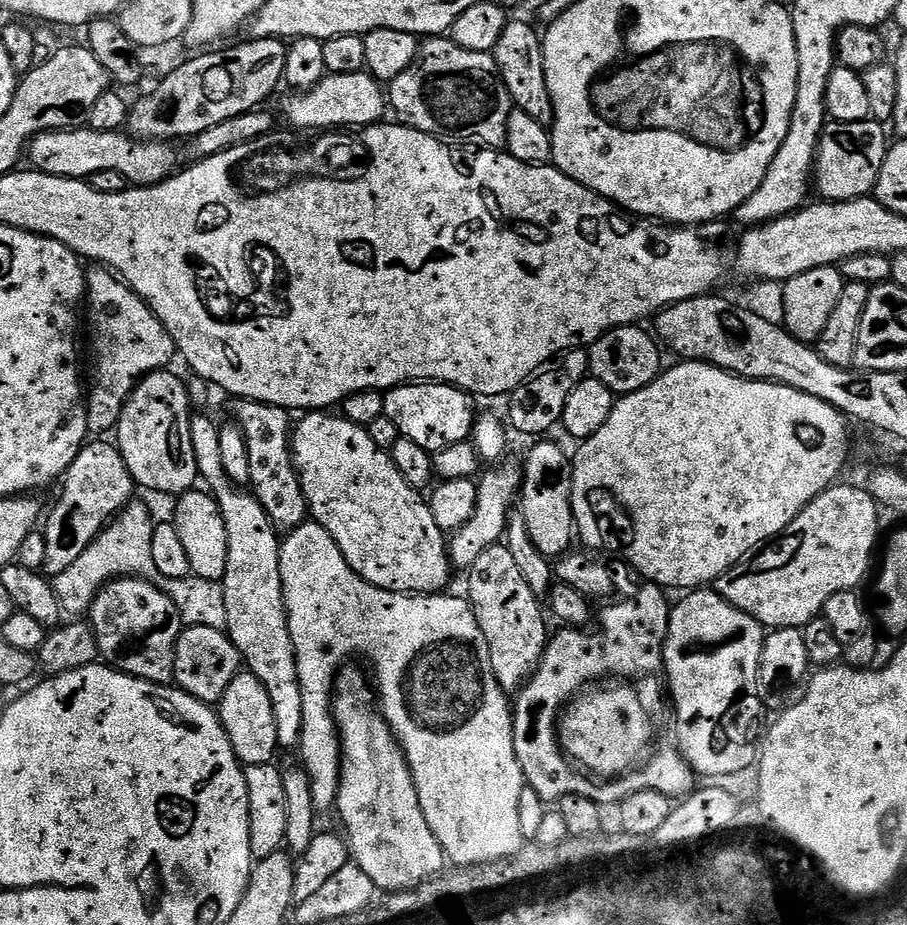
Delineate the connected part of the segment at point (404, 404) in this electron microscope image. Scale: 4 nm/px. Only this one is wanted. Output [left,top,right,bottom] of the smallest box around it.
[384,382,477,452]

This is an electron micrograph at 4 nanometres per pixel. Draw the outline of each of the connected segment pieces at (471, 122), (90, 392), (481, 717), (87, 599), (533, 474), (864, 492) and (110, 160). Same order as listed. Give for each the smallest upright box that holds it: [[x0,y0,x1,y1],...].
[[386,35,514,150],[86,266,177,438],[280,522,526,865],[50,502,160,618],[518,438,574,558],[715,482,881,629],[26,126,177,186]]

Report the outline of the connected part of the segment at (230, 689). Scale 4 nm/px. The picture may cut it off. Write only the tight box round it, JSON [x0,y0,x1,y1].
[218,671,278,765]

